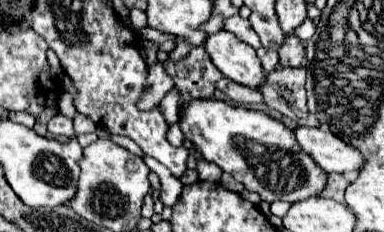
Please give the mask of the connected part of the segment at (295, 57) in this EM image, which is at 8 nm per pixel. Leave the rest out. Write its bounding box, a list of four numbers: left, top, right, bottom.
[279,34,305,68]

